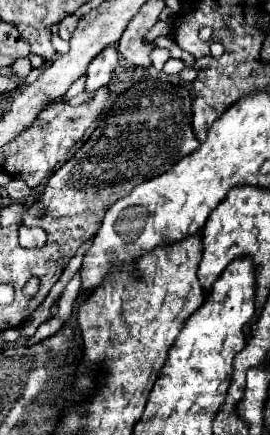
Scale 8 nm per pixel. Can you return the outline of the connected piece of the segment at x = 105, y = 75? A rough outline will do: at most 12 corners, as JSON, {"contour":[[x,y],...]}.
{"contour":[[101,50],[87,68],[87,92],[109,82],[117,50]]}

